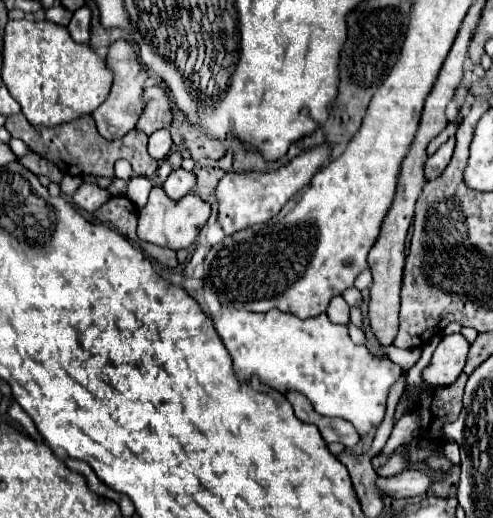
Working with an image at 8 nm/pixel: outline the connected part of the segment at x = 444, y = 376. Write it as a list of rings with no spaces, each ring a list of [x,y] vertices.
[[[463,334],[443,336],[429,366],[423,370],[425,382],[431,386],[451,386],[465,368],[469,348],[471,344]]]

